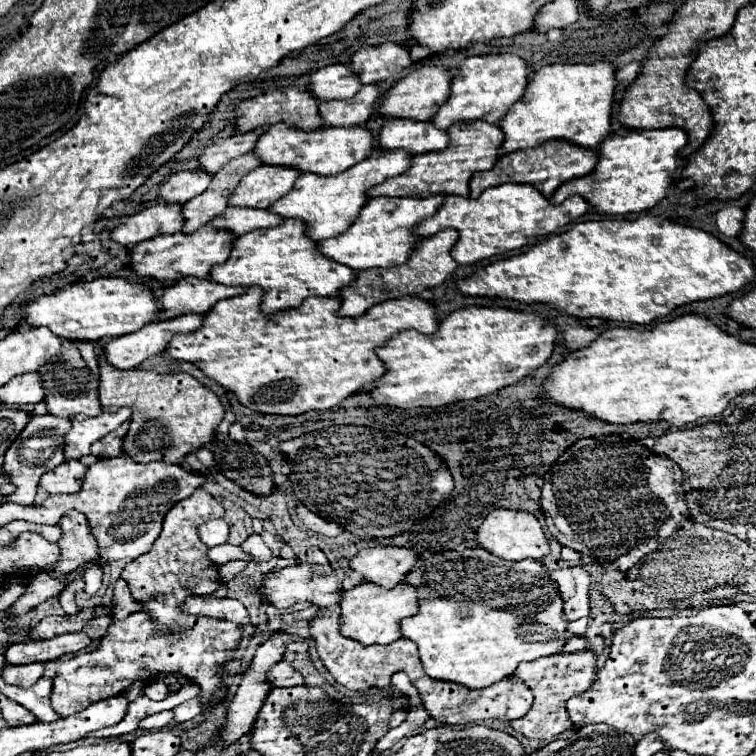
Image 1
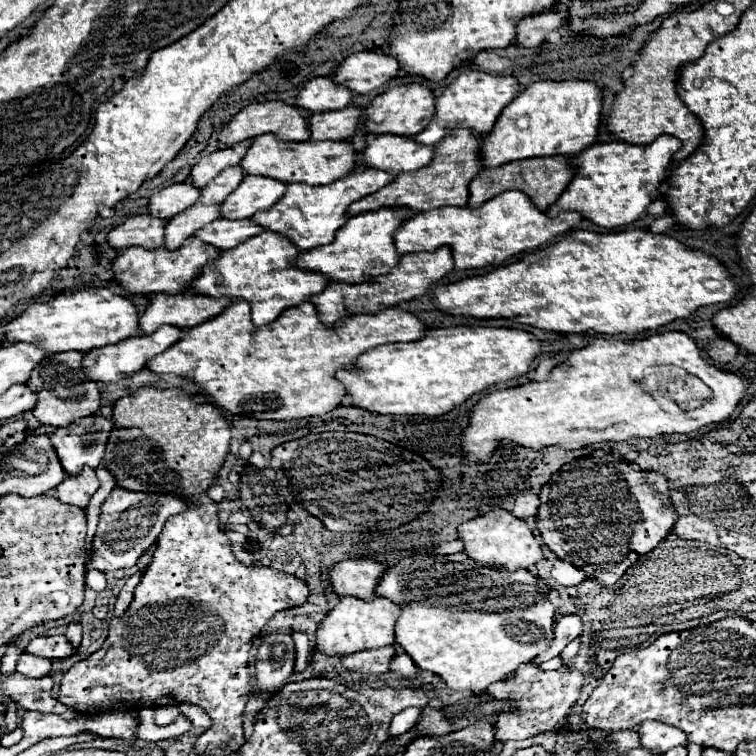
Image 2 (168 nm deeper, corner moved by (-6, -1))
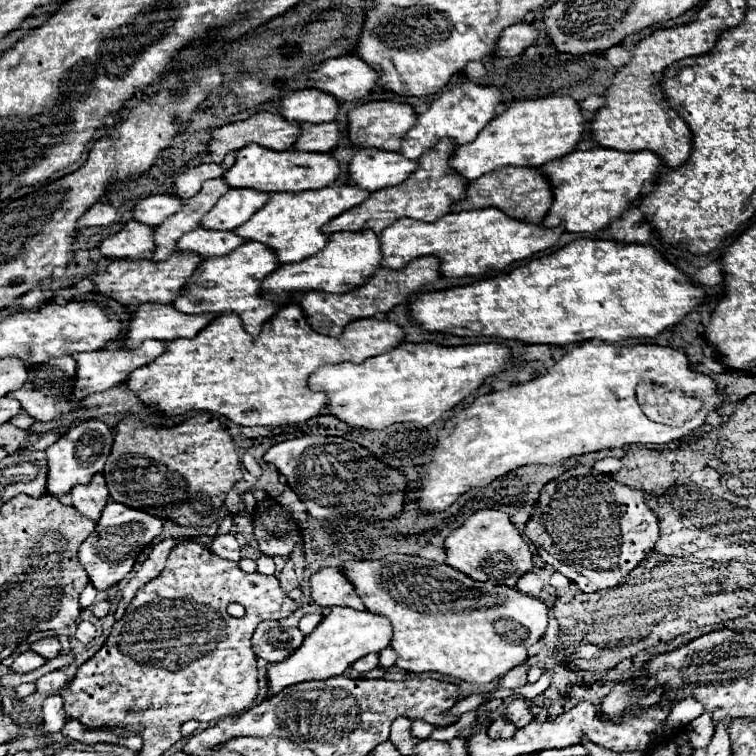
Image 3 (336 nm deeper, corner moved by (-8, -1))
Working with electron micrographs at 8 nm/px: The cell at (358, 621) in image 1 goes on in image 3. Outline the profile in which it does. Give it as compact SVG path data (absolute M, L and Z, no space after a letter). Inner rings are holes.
M331 607L329 615L323 617L323 621L309 633L303 641L303 645L289 657L285 663L269 665L267 679L269 679L269 695L279 693L283 687L311 681L311 679L329 679L335 675L341 675L347 667L351 667L357 659L383 651L393 637L391 621L385 615L375 615L371 611L355 611L349 607Z

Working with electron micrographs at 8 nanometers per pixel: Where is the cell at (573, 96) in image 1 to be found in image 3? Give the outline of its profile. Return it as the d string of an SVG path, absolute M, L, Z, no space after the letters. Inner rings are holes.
M549 95L539 99L515 101L505 113L497 115L481 135L467 145L459 145L453 153L451 167L459 171L467 181L481 177L483 173L507 167L541 167L547 161L559 159L571 153L585 133L585 117L579 103L569 95Z

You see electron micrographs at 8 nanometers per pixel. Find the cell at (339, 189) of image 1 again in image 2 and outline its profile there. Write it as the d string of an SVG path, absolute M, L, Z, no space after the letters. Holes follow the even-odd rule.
M363 167L359 171L345 175L343 179L333 181L331 185L311 187L305 183L291 183L287 185L285 195L271 209L255 213L251 219L255 225L263 227L265 231L273 231L287 237L299 251L311 251L315 247L321 247L333 241L335 231L347 221L345 211L353 201L359 201L361 197L367 197L373 191L379 191L391 181L393 181L393 175Z

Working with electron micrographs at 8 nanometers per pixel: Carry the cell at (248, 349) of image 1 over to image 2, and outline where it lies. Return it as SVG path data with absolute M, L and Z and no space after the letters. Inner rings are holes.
M233 301L221 315L201 323L199 327L187 329L185 335L171 345L165 353L153 357L147 363L147 369L159 375L171 373L179 377L191 379L199 385L201 393L207 397L209 403L227 409L233 415L251 417L251 419L275 419L275 421L289 421L289 419L303 419L303 417L317 417L333 411L341 405L345 397L343 385L333 377L339 367L351 367L353 359L361 353L383 345L383 343L399 343L399 341L415 341L425 333L421 321L399 307L383 309L375 315L349 315L343 317L335 327L323 327L315 313L313 303L303 303L283 311L273 323L255 327L251 325L251 313L247 301Z

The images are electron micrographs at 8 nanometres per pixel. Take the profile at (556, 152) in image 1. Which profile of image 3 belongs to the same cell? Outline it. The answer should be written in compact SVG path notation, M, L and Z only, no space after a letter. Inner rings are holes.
M503 167L493 173L485 173L479 179L467 183L467 193L461 205L453 205L451 211L463 209L483 209L497 207L511 215L513 219L525 219L531 223L541 223L553 203L553 187L549 179L537 167Z

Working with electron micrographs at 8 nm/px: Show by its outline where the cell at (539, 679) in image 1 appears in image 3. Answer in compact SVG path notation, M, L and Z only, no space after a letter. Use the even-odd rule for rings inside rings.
M513 697L507 707L505 707L505 715L503 715L507 721L511 721L517 729L529 725L535 717L531 713L531 701L527 699L519 699L519 697Z

